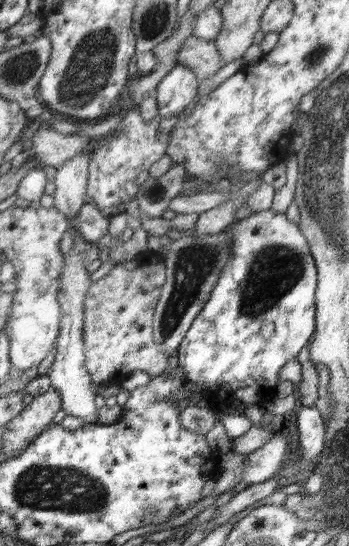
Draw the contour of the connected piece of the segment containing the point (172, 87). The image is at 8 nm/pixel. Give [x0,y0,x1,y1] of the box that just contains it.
[155,64,199,117]

